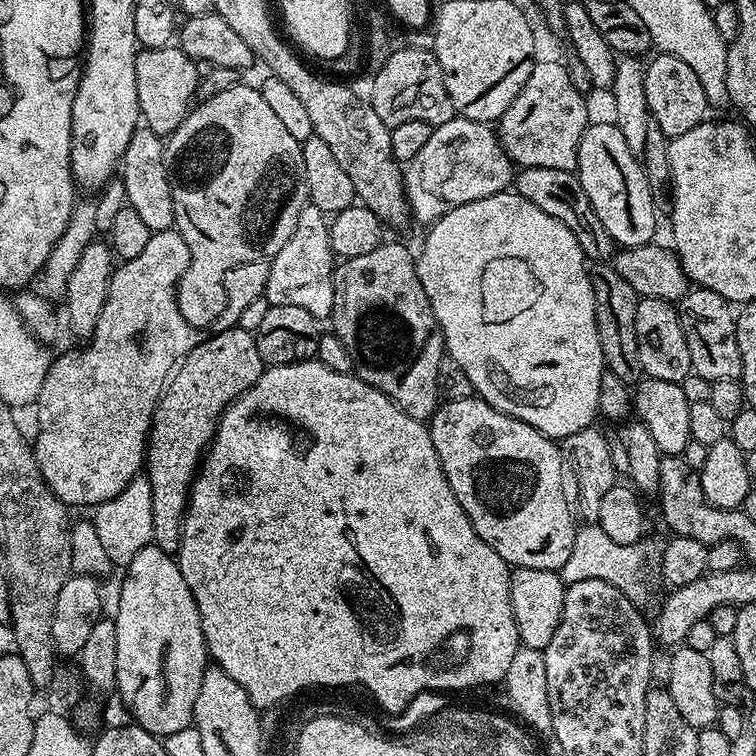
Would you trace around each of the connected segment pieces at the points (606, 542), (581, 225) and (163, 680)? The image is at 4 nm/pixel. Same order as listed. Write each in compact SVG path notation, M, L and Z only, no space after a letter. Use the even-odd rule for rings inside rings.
M595 522L577 527L570 558L566 558L559 570L565 585L586 582L590 578L610 582L610 586L625 592L630 602L634 602L641 610L647 609L647 604L652 600L652 591L656 588L655 582L652 581L652 572L654 576L654 552L652 556L652 548L648 542L621 546L619 542L612 541Z
M547 166L520 168L514 176L514 191L526 202L534 202L538 210L546 210L550 218L558 218L562 226L566 226L578 238L578 246L582 246L585 257L592 262L608 262L613 259L618 245L606 234L606 226L602 226L598 214L594 214L594 206L590 206L590 198L586 198L586 190L582 190L582 182L575 172L566 170L549 170Z
M155 542L138 551L123 569L124 581L120 584L120 597L116 600L114 619L118 630L118 662L116 663L116 687L120 700L128 707L133 721L151 736L163 738L178 734L178 730L193 727L194 702L202 690L202 674L210 666L208 647L202 634L202 622L194 594L182 578L177 557L164 552Z

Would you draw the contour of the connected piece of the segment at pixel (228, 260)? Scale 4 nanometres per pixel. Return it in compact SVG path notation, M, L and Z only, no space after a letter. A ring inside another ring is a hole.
M237 82L234 86L230 86L230 90L222 90L222 94L214 94L214 98L200 100L189 111L182 126L178 126L178 130L174 130L171 136L167 137L164 161L168 167L168 181L174 198L174 218L176 219L174 228L184 240L187 256L180 285L176 288L176 305L187 324L208 330L215 325L222 310L226 310L228 301L228 292L224 289L226 274L230 274L230 270L234 270L234 266L242 266L246 262L270 261L289 241L298 223L298 216L301 214L302 208L309 203L308 187L306 186L306 162L302 162L302 143L294 139L286 130L286 126L282 126L282 121L270 111L270 106L266 103L266 98L262 98L259 87L251 88L244 82Z

